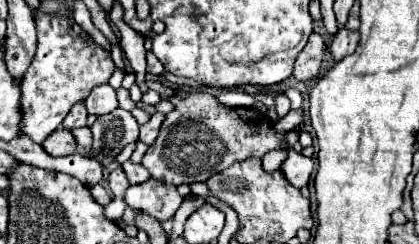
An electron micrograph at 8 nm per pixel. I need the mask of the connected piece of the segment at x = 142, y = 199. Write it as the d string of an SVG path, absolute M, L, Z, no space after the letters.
M148 180L140 186L130 186L126 194L126 204L134 210L144 210L158 218L160 222L166 222L174 216L174 212L182 204L182 196L176 192L174 186L160 184L158 180Z

